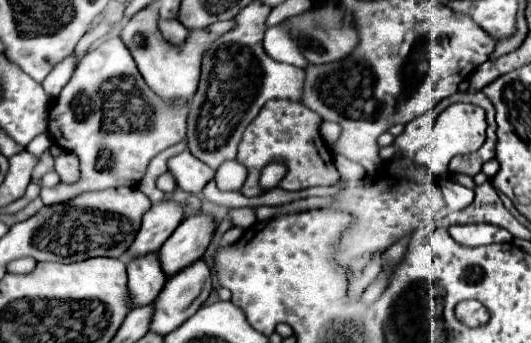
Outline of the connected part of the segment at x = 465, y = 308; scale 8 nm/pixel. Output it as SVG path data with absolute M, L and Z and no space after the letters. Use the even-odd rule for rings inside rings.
M465 300L465 302L457 304L455 312L457 312L457 318L459 318L463 324L467 324L467 326L481 326L481 324L485 324L485 322L489 320L487 308L483 308L483 306L481 306L479 302L475 302L475 300Z

